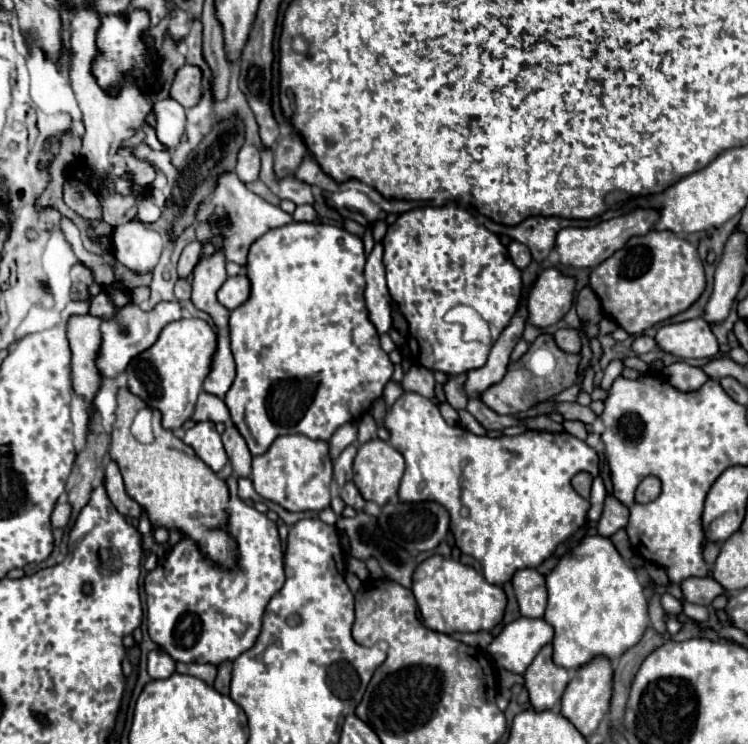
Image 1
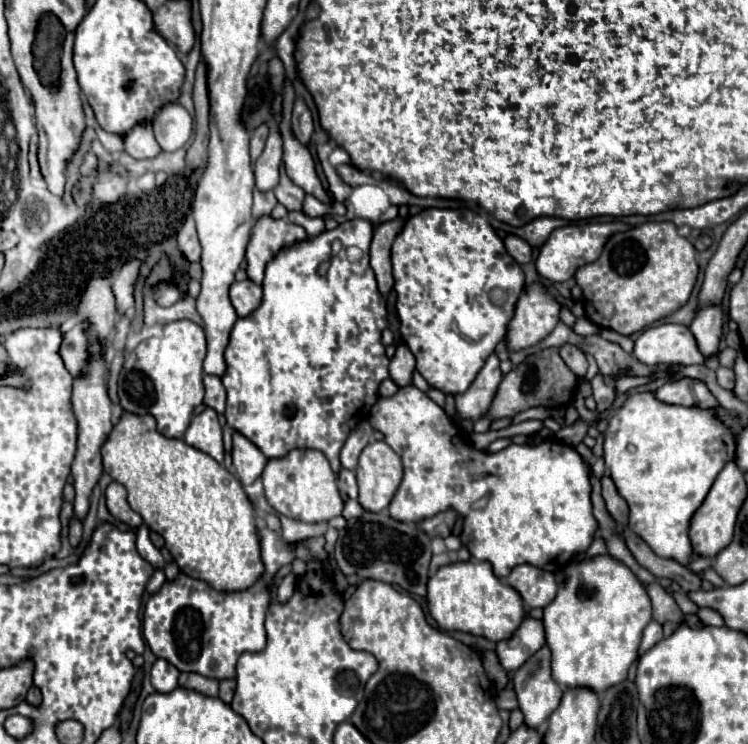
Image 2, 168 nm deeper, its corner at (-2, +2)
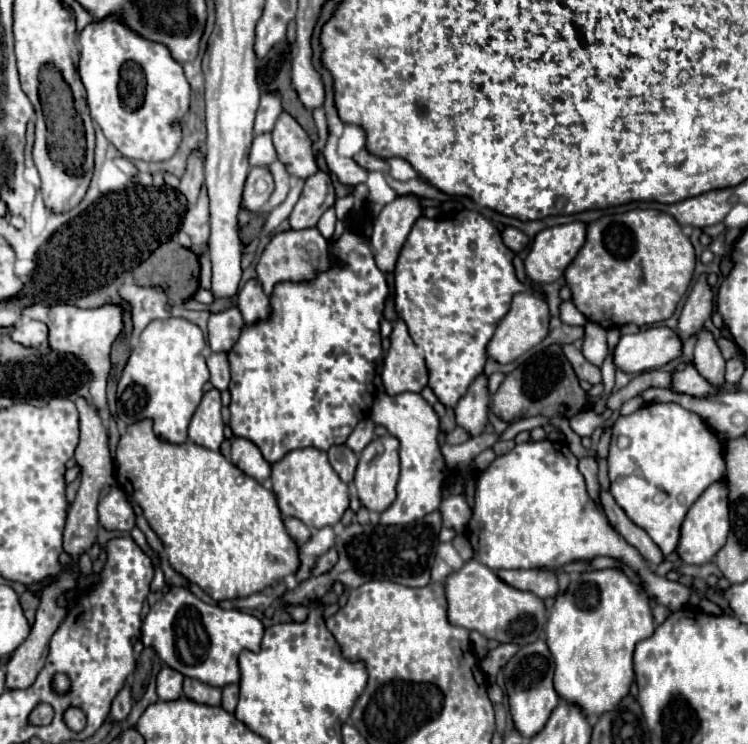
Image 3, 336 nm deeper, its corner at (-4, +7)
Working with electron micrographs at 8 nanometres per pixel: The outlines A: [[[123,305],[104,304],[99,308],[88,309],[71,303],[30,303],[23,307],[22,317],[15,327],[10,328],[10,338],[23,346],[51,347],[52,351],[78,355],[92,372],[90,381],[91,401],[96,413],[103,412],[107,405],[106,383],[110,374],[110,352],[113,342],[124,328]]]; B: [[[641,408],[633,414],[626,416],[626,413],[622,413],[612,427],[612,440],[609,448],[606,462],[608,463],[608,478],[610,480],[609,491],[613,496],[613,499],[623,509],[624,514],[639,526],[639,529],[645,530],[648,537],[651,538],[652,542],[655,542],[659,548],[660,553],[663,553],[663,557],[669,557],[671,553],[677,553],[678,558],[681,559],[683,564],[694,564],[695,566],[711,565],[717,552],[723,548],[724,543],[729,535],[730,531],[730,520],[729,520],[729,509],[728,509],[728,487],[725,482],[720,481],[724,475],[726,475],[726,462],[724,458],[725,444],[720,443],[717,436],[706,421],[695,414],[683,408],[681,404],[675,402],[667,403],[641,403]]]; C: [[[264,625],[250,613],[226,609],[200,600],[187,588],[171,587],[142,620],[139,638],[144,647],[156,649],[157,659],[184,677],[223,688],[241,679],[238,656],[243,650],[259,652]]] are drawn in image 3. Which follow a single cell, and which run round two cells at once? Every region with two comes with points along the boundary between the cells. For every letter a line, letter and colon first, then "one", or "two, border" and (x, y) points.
A: two, border (23, 318), (38, 319), (46, 326), (46, 344)
B: two, border (719, 481), (714, 481), (692, 503), (686, 512), (680, 524), (675, 551)
C: one

